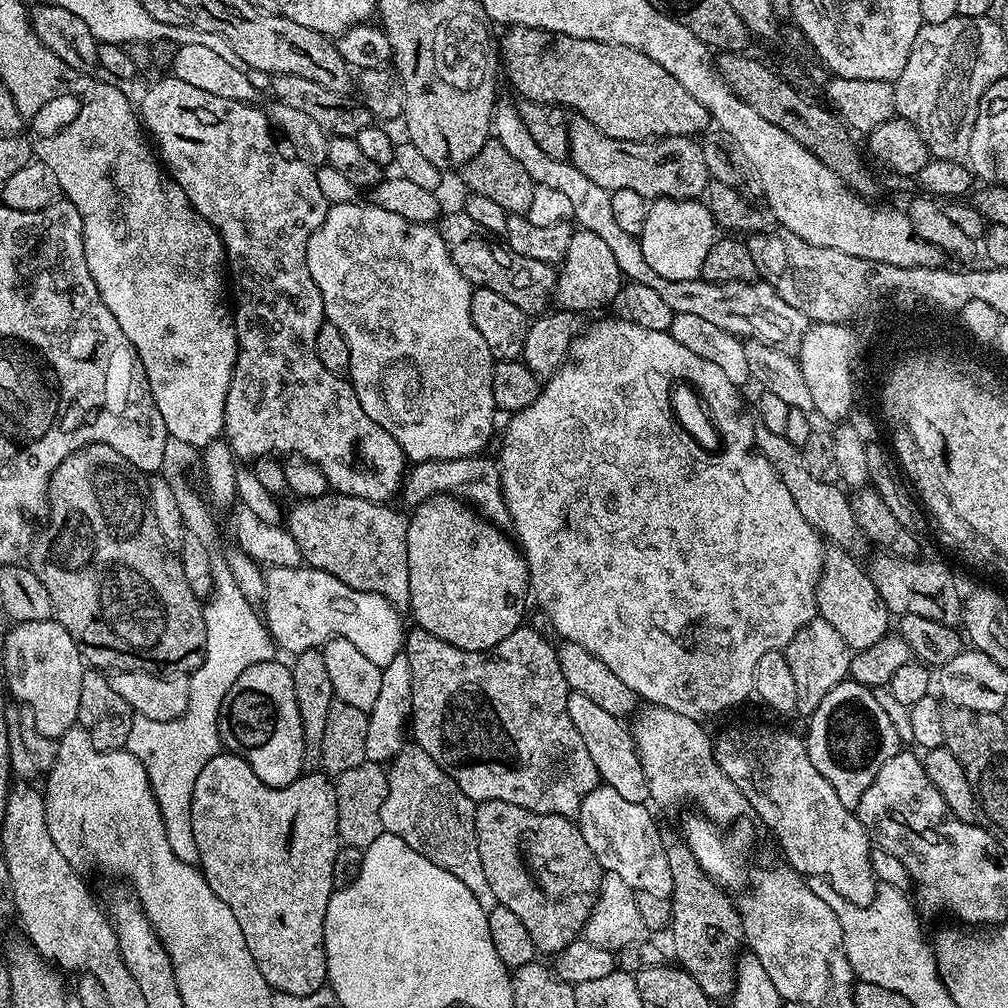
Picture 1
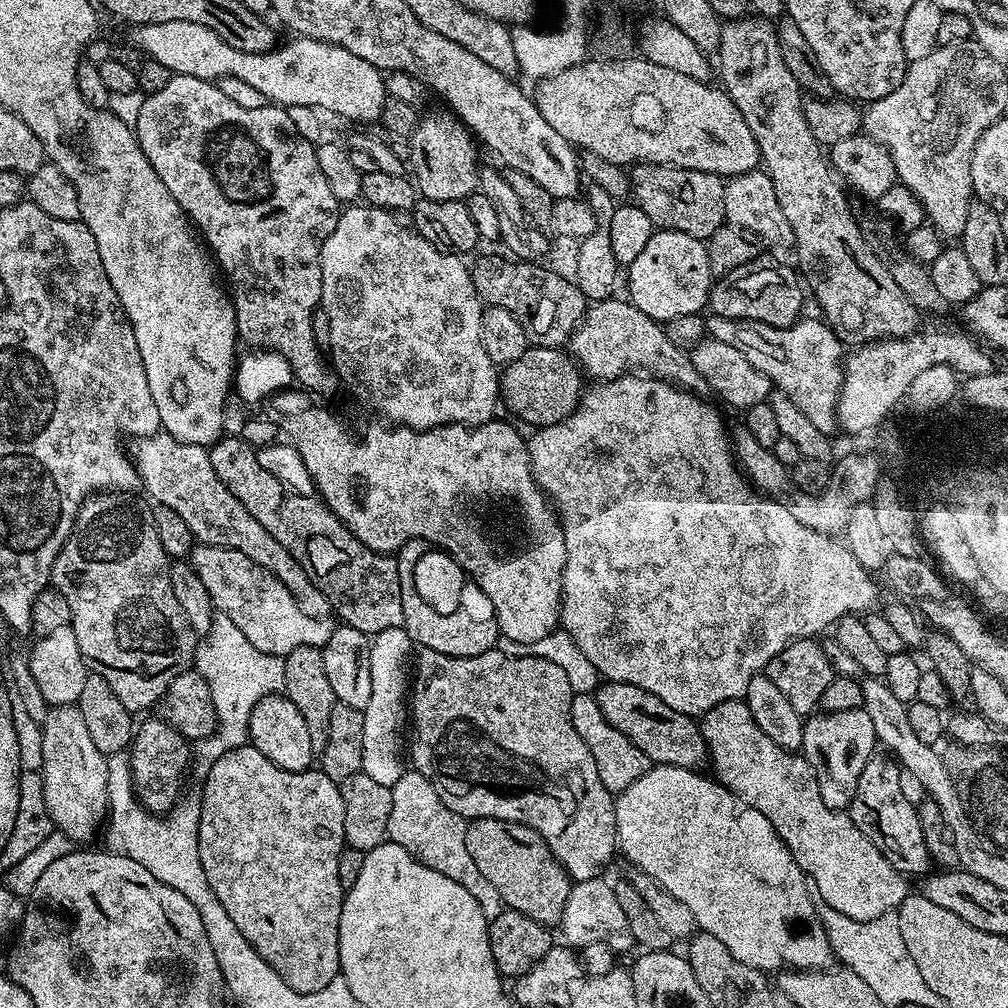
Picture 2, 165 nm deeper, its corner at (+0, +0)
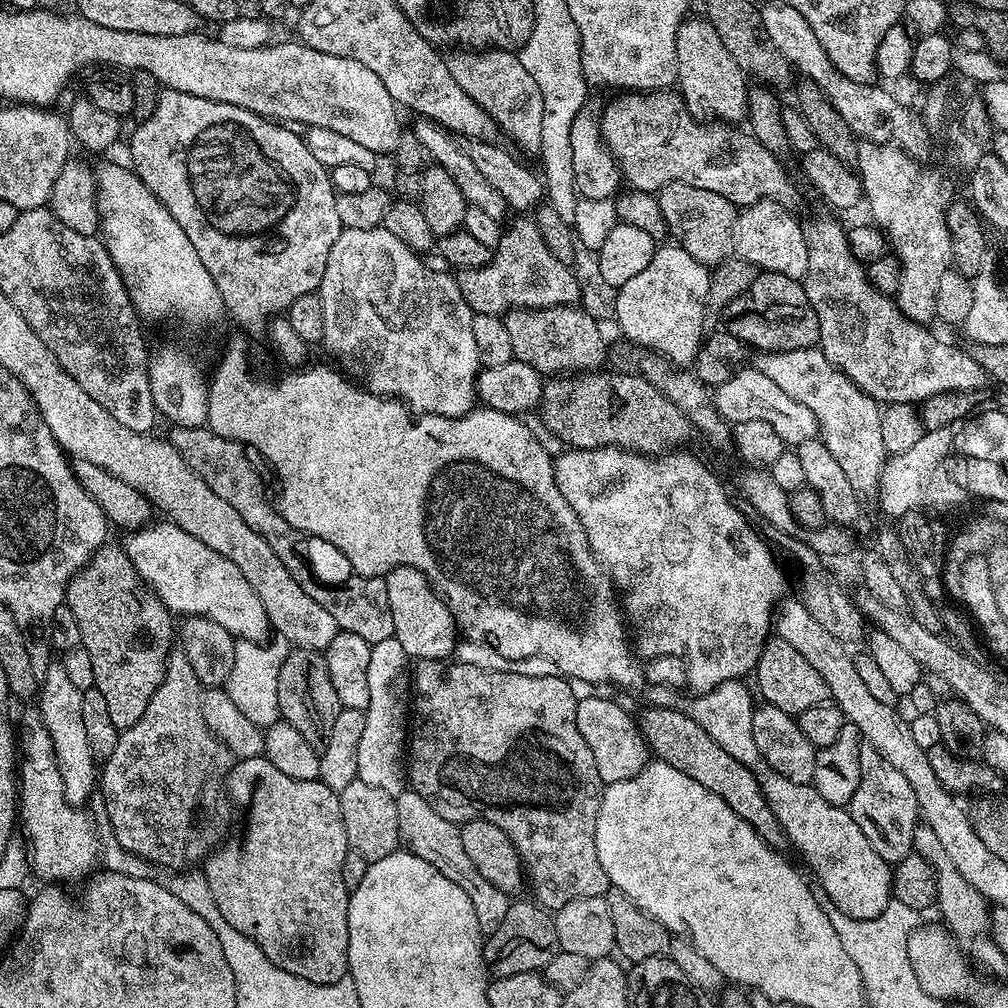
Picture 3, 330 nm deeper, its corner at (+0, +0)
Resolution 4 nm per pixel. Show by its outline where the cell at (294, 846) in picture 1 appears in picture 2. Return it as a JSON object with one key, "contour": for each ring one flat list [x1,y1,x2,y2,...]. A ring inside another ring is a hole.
{"contour":[[251,743,243,744,241,748,230,750,210,766,208,777,202,781,202,795,200,796,200,825,198,826,198,858,202,858,202,870,206,870,206,882,210,882,210,890,218,894,218,902,226,906,226,914,234,918,234,926,242,930,246,942,278,970,282,982,290,986,290,990,299,992,313,992,322,990,334,982,334,978,340,975,340,919,342,918,342,906,344,905,345,890,339,885,338,860,346,847,344,838,344,807,342,806,342,794,340,785,332,780,322,770,309,770,307,772,291,772,282,770,266,758]]}

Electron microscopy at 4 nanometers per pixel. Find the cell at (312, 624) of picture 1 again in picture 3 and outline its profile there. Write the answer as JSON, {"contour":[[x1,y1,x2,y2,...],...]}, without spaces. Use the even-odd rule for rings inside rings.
{"contour":[[171,522,153,523,139,530,132,530,122,540,122,547,140,579,155,592,169,612,185,616,205,616,230,634,242,640,263,641,269,635,270,625,266,606,246,582,242,570,222,554,210,550,206,542,186,534]]}

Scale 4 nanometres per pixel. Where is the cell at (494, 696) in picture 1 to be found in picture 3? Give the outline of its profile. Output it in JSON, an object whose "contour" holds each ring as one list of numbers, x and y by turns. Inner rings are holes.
{"contour":[[421,660,414,668,414,715,410,720,410,751,406,756,406,776,410,781,411,791,422,794,422,798,426,798,426,802,430,802,430,806,434,806,438,814,442,814,442,818,453,822,485,820,505,832,516,848,516,855,520,857,530,888,532,884,532,892,536,895,533,896,535,903,549,910,566,906,566,902,574,902,576,898,604,896,610,887,606,870,602,870,602,862,598,862,596,849,596,823,602,785,598,778,598,766,594,766,594,754,590,754,586,738,578,734,577,699,573,685,563,675,530,678,530,674,482,670,478,666,442,660]]}

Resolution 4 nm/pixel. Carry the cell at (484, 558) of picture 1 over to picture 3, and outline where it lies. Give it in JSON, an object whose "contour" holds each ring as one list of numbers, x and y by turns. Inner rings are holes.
{"contour":[[398,566,388,572,384,581,390,614,394,614,394,636,398,642,402,642,402,650,406,650,408,657,416,662,447,661,455,653,458,643,456,620,447,603,438,598,428,577,414,566]]}

